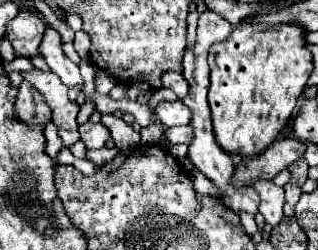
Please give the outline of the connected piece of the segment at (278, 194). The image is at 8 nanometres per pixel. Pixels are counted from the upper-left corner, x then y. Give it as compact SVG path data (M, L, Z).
M256 180L252 188L260 196L260 214L266 218L266 224L276 226L282 220L284 206L284 190L278 188L272 180Z

